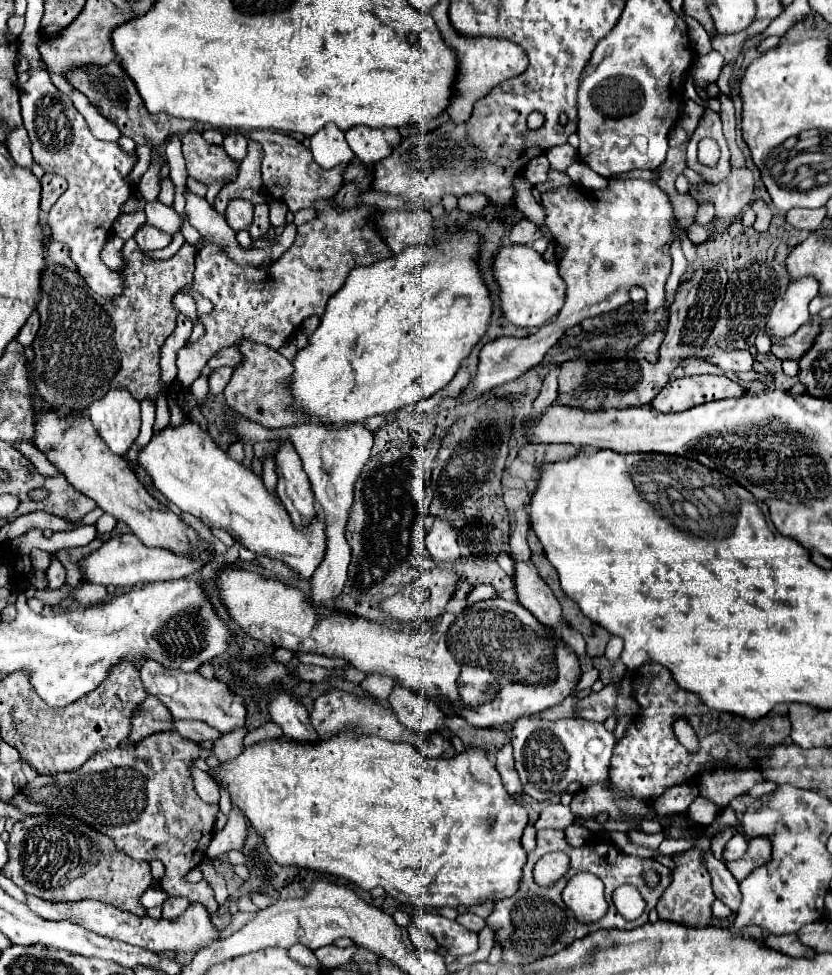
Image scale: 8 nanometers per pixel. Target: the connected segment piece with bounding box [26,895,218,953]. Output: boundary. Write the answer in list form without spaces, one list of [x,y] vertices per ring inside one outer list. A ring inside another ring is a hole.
[[[26,895],[26,905],[32,913],[40,915],[42,919],[66,919],[72,921],[88,931],[100,933],[104,937],[110,939],[118,939],[130,945],[138,945],[142,949],[148,949],[152,953],[162,953],[162,951],[192,951],[198,953],[200,949],[212,945],[218,939],[218,929],[212,925],[210,921],[210,913],[204,905],[200,903],[192,903],[184,915],[180,915],[178,919],[152,919],[152,917],[136,917],[130,915],[122,909],[114,909],[110,905],[102,905],[100,901],[76,901],[76,903],[52,903],[52,901],[42,901],[36,895]]]

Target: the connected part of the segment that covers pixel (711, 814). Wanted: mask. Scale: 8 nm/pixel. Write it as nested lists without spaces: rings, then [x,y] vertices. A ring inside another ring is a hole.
[[[698,795],[698,797],[692,801],[692,805],[688,807],[690,817],[692,817],[698,825],[710,825],[710,823],[718,817],[720,811],[722,811],[722,807],[718,807],[714,801],[706,799],[704,795]]]

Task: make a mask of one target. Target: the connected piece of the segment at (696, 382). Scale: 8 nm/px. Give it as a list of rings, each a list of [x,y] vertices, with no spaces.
[[[692,375],[670,381],[670,385],[666,385],[666,389],[652,401],[652,409],[658,413],[678,413],[702,403],[742,397],[746,393],[748,391],[740,383],[726,375]]]

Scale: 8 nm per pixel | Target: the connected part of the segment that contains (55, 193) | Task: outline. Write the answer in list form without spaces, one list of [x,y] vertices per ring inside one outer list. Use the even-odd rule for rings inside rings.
[[[46,173],[42,179],[42,203],[40,203],[40,209],[42,209],[42,217],[48,215],[50,207],[58,201],[58,197],[66,191],[66,181],[58,175],[50,175]]]

